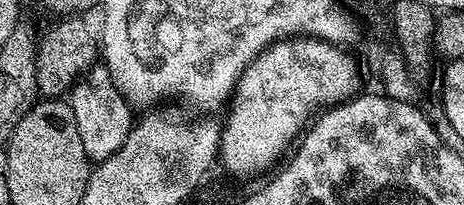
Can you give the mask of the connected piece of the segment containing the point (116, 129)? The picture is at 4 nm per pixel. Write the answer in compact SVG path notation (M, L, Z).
M102 68L93 69L89 76L71 89L68 103L78 125L78 136L89 161L99 164L120 150L134 125L131 105Z

